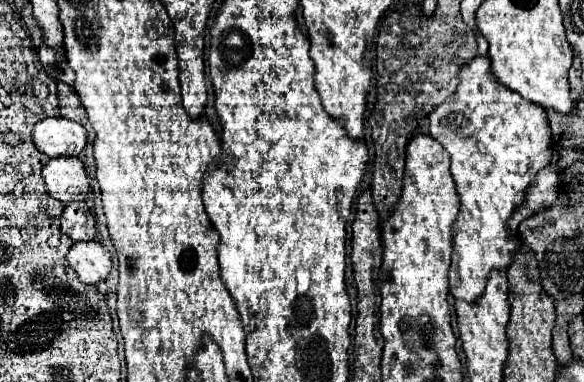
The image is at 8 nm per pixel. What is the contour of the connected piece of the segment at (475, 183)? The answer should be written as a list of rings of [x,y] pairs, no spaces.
[[[477,56],[467,66],[459,70],[459,86],[455,94],[451,94],[443,104],[439,104],[431,114],[431,136],[443,144],[443,148],[451,154],[451,176],[455,182],[455,190],[459,194],[459,214],[453,224],[453,254],[449,268],[449,288],[457,300],[473,302],[477,300],[487,284],[491,270],[505,270],[511,264],[513,252],[517,248],[519,238],[507,232],[507,220],[515,212],[515,208],[523,202],[525,190],[531,180],[537,176],[541,168],[551,162],[553,146],[551,146],[551,130],[547,122],[547,114],[535,102],[527,102],[519,98],[519,94],[507,90],[497,82],[491,74],[491,58]]]

